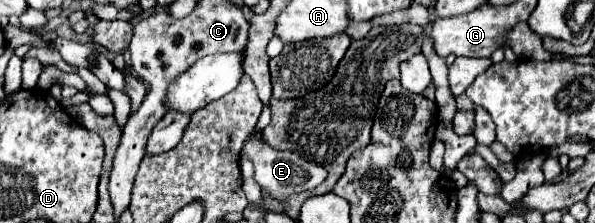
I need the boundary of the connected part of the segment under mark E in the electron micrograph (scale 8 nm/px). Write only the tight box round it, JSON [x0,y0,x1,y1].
[243,135,327,201]

